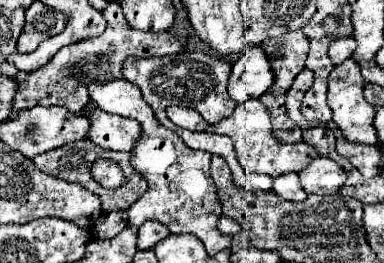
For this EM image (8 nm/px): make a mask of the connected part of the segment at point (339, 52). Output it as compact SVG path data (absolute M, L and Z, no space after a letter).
M337 38L335 44L329 46L329 58L333 66L339 65L345 58L349 58L351 50L353 50L353 40L351 38Z

